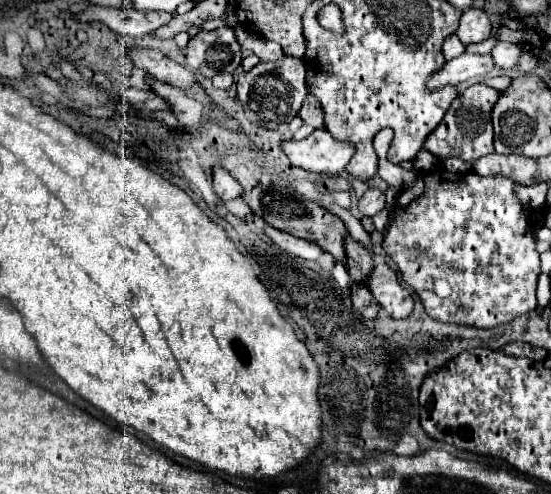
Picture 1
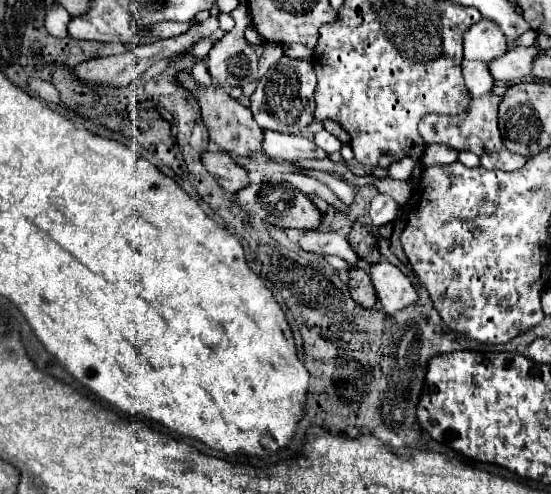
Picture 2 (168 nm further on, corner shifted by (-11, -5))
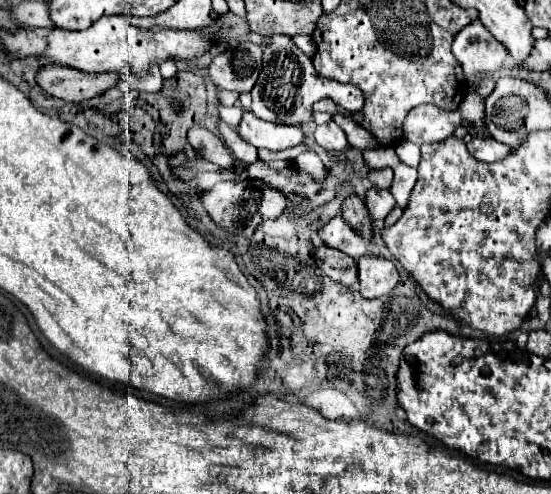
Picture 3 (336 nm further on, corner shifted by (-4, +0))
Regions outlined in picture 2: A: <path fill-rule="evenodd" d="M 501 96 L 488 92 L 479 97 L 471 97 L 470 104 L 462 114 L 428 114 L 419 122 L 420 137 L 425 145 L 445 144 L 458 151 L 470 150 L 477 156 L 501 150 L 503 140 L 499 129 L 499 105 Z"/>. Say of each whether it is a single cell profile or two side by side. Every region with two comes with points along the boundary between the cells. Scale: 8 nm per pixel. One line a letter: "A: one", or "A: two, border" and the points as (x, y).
A: one

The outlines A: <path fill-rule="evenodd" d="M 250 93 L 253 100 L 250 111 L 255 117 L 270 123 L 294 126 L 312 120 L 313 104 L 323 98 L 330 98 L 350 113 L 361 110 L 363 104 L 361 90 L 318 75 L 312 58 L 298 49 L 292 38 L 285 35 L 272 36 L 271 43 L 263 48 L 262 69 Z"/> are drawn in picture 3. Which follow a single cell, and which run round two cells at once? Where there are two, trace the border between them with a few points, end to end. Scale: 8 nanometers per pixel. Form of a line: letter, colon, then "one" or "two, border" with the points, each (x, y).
A: one

